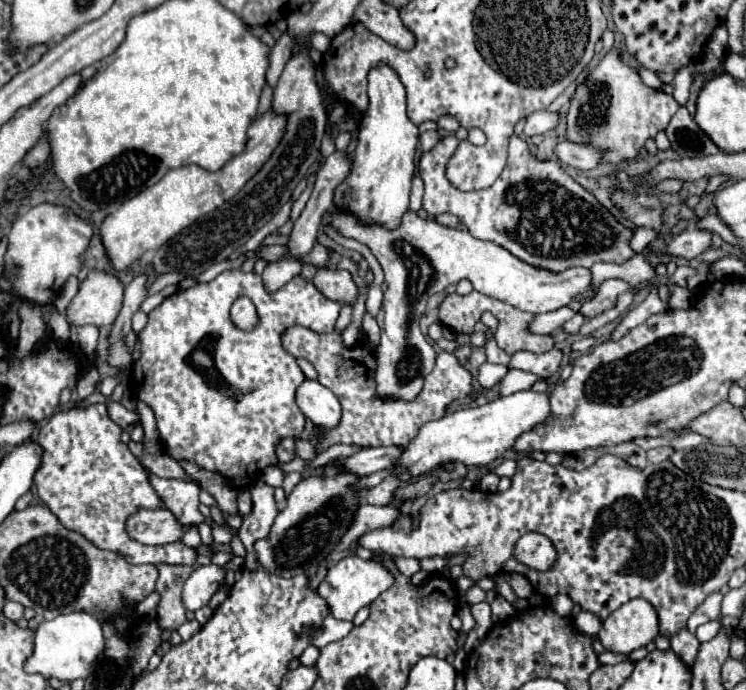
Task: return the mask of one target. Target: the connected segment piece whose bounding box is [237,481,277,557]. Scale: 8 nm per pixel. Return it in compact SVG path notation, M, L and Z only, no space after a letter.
M257 481L251 485L251 495L253 495L253 509L251 509L249 517L243 519L243 525L237 531L237 537L245 545L249 557L253 557L255 541L267 537L267 533L271 531L271 525L277 517L273 487L269 487L263 481Z

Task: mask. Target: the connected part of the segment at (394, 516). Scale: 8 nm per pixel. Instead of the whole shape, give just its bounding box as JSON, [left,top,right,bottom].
[337,503,401,549]

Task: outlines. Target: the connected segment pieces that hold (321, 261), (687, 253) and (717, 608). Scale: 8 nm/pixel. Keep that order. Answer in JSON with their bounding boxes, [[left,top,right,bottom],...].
[[299,243,331,267],[667,227,713,259],[687,593,723,633]]

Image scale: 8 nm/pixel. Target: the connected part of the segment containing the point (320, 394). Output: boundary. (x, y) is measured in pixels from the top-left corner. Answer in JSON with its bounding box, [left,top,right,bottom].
[297,381,341,429]

